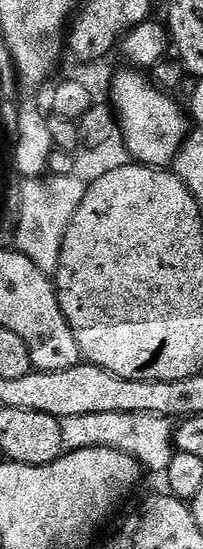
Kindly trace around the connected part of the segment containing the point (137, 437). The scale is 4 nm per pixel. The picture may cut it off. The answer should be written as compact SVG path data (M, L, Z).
M100 412L92 416L72 416L61 419L64 444L67 451L83 450L93 446L111 446L133 456L147 471L158 476L165 475L172 456L176 453L174 444L175 423L160 414L148 412Z

